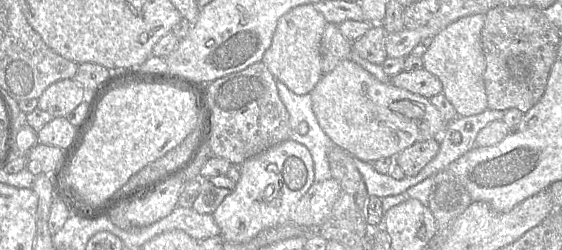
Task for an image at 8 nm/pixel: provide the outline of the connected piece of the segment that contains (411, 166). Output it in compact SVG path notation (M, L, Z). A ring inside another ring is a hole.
M437 138L416 142L396 156L396 162L405 175L417 175L440 150L440 140Z

